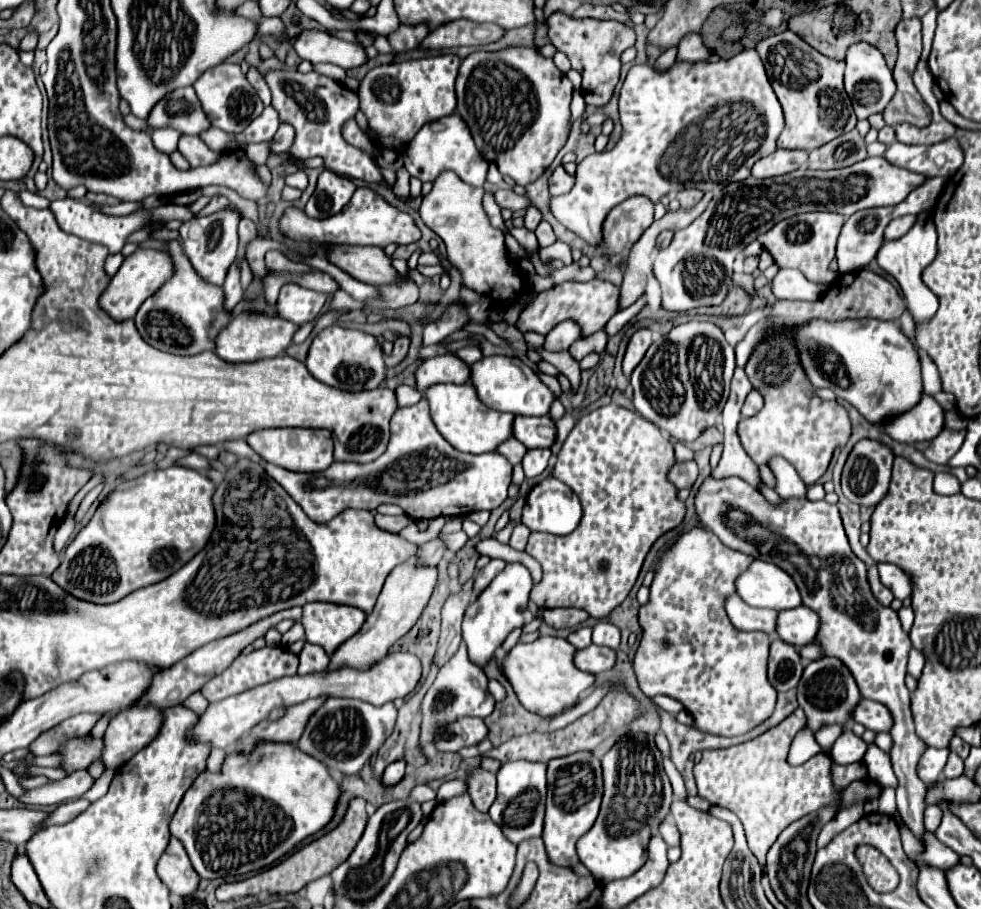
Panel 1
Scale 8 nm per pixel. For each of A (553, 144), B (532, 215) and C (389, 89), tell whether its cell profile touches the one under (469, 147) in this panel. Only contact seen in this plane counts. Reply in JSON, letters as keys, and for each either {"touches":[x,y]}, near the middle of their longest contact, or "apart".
{"A":{"touches":[472,137]},"B":"apart","C":{"touches":[430,122]}}

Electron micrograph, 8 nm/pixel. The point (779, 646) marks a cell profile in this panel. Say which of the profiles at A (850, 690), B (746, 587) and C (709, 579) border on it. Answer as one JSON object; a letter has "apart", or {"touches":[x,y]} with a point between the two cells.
{"A":{"touches":[801,675]},"B":"apart","C":{"touches":[767,667]}}

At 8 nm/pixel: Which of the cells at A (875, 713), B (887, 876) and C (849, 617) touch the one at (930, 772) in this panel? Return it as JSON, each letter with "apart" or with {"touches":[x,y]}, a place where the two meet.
{"A":"apart","B":"apart","C":{"touches":[916,768]}}

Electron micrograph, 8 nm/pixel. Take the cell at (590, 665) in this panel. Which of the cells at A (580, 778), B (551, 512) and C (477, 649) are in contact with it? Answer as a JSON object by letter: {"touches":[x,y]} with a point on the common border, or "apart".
{"A":"apart","B":"apart","C":"apart"}

